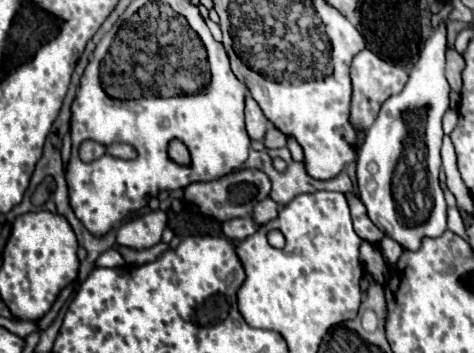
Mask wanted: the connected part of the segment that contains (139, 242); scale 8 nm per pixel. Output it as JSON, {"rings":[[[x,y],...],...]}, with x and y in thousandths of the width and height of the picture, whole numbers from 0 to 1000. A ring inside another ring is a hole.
{"rings":[[[316,595],[308,606],[295,606],[291,618],[270,623],[249,646],[245,686],[270,703],[316,703],[338,686],[342,652],[350,646],[350,601],[342,595]]]}

